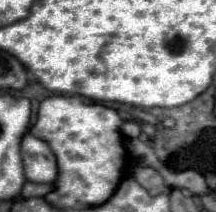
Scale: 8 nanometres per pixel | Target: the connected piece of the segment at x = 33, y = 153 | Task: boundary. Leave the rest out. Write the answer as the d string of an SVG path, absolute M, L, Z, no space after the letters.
M30 134L24 136L22 140L22 162L24 162L24 174L28 182L50 184L58 174L56 158L50 152L48 144Z

